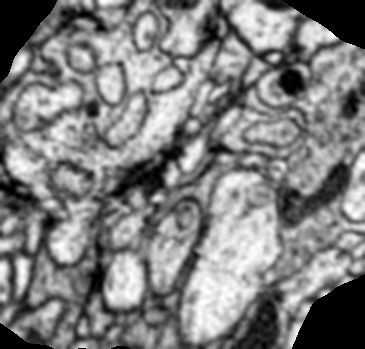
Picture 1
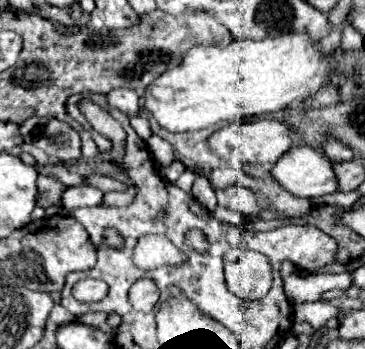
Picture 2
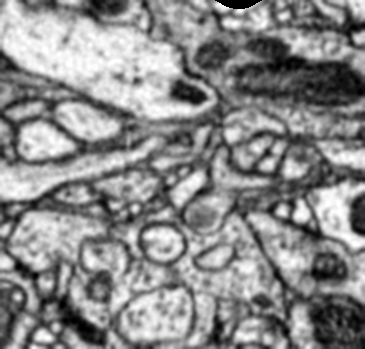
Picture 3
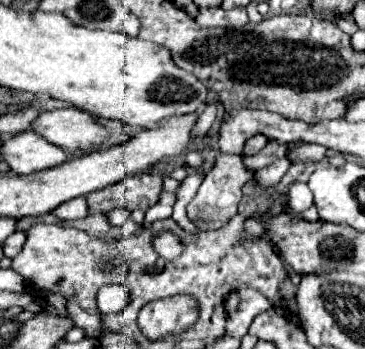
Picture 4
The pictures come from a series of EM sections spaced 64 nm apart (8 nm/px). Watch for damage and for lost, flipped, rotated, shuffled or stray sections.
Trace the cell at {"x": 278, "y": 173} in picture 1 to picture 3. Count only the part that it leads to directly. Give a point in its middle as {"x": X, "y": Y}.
{"x": 241, "y": 126}

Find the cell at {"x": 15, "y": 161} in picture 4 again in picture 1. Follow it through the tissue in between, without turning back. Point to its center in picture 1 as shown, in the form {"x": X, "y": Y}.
{"x": 122, "y": 285}

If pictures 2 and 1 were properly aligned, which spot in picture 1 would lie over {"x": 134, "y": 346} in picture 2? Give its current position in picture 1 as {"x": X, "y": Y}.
{"x": 72, "y": 38}

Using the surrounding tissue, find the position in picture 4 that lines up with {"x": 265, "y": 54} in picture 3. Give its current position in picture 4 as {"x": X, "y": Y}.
{"x": 252, "y": 46}

